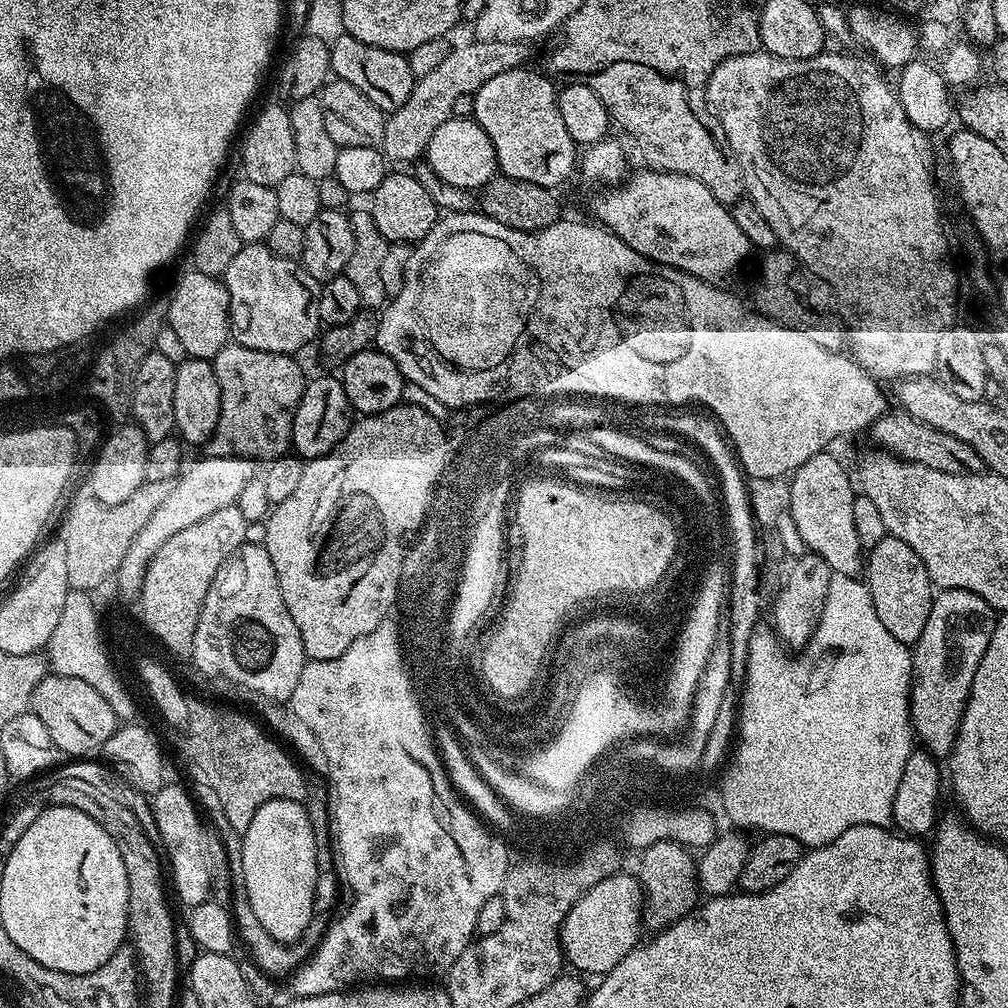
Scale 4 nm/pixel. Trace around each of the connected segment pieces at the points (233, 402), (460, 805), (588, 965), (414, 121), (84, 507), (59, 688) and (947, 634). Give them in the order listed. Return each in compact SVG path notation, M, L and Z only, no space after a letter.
M235 342L225 344L214 361L222 406L218 426L206 445L209 455L269 460L289 451L292 419L306 383L306 375L294 361L292 356L250 350Z
M382 623L370 634L350 642L350 650L342 650L338 658L329 660L308 660L302 670L302 678L298 678L298 686L294 686L294 694L290 707L310 730L322 742L322 751L326 754L326 763L329 767L326 773L328 784L332 787L330 795L330 836L336 839L336 852L340 855L340 868L352 887L352 905L348 913L341 920L336 920L325 931L315 952L308 958L307 964L301 964L290 977L293 997L317 996L327 992L339 992L355 985L357 982L404 982L409 978L428 978L424 976L443 977L458 962L462 950L472 943L476 936L476 923L478 913L482 906L490 902L490 898L501 895L504 880L508 877L510 863L508 864L508 848L503 844L499 835L493 834L478 819L477 813L458 795L448 779L448 771L444 768L437 745L434 743L433 733L428 733L428 724L424 721L422 701L417 696L413 677L409 673L401 672L400 658L396 647L396 631L392 624Z
M617 870L602 878L602 882L590 886L590 890L583 892L578 902L570 906L570 914L566 914L560 927L560 949L564 951L565 961L573 964L577 973L589 972L595 978L614 970L614 966L641 943L645 903L644 887L639 879L635 875L627 876L623 870Z
M472 38L469 44L460 44L457 48L455 45L448 52L445 61L433 73L417 77L417 80L412 85L409 98L406 98L406 102L398 110L389 113L380 145L385 157L391 163L392 161L411 161L410 163L417 161L425 153L429 139L434 134L434 130L442 122L451 119L456 99L462 98L462 94L474 94L482 86L486 86L486 82L490 82L490 78L494 78L498 74L506 74L506 70L525 67L529 63L528 59L532 56L532 48L533 45L531 43L522 40L481 40L479 38Z
M145 480L126 502L103 504L92 495L85 495L85 500L76 500L68 508L64 516L64 525L58 532L58 538L66 546L66 574L69 589L91 593L99 584L109 583L115 577L122 558L126 558L126 550L130 550L130 542L138 538L138 534L150 522L154 510L166 494L170 494L171 483L150 482Z
M49 674L34 686L34 694L30 705L31 715L42 718L42 726L50 730L50 738L57 749L70 756L68 758L84 758L87 752L103 749L106 738L114 734L118 727L118 719L106 699L87 682L76 677L64 677Z
M941 589L934 597L922 636L912 648L912 687L909 709L913 733L923 749L937 758L947 757L956 741L964 704L982 655L986 652L996 612L972 591Z

